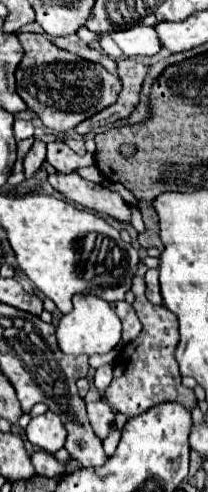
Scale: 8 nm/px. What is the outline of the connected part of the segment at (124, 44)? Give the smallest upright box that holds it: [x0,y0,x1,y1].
[96,25,160,55]

